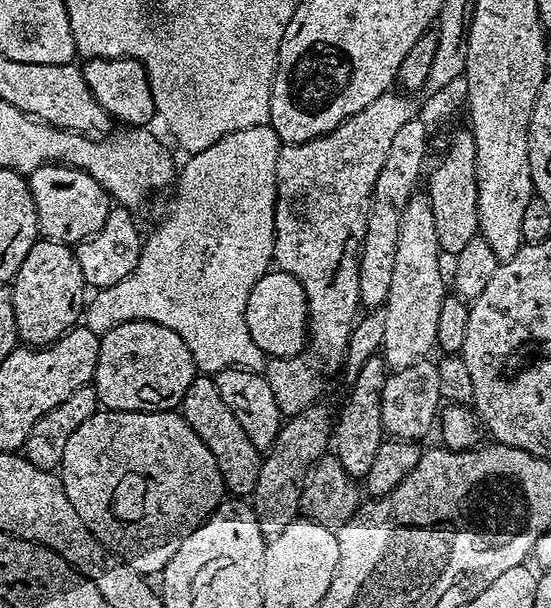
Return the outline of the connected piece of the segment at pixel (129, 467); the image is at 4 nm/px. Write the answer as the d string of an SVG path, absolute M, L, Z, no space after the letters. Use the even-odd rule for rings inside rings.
M100 409L92 414L89 420L80 424L73 432L73 436L69 436L61 463L61 477L65 496L69 496L69 504L73 504L77 516L81 516L81 520L85 520L85 528L89 528L89 532L93 532L93 536L97 536L97 540L101 540L101 544L105 544L116 556L125 560L138 574L144 576L158 575L162 572L165 564L169 562L169 556L173 556L173 552L177 552L179 541L185 536L189 536L191 530L194 530L213 513L225 494L223 477L217 468L217 460L213 460L213 452L209 452L209 448L205 448L201 436L197 436L197 432L193 432L193 428L189 428L182 413L170 410Z

